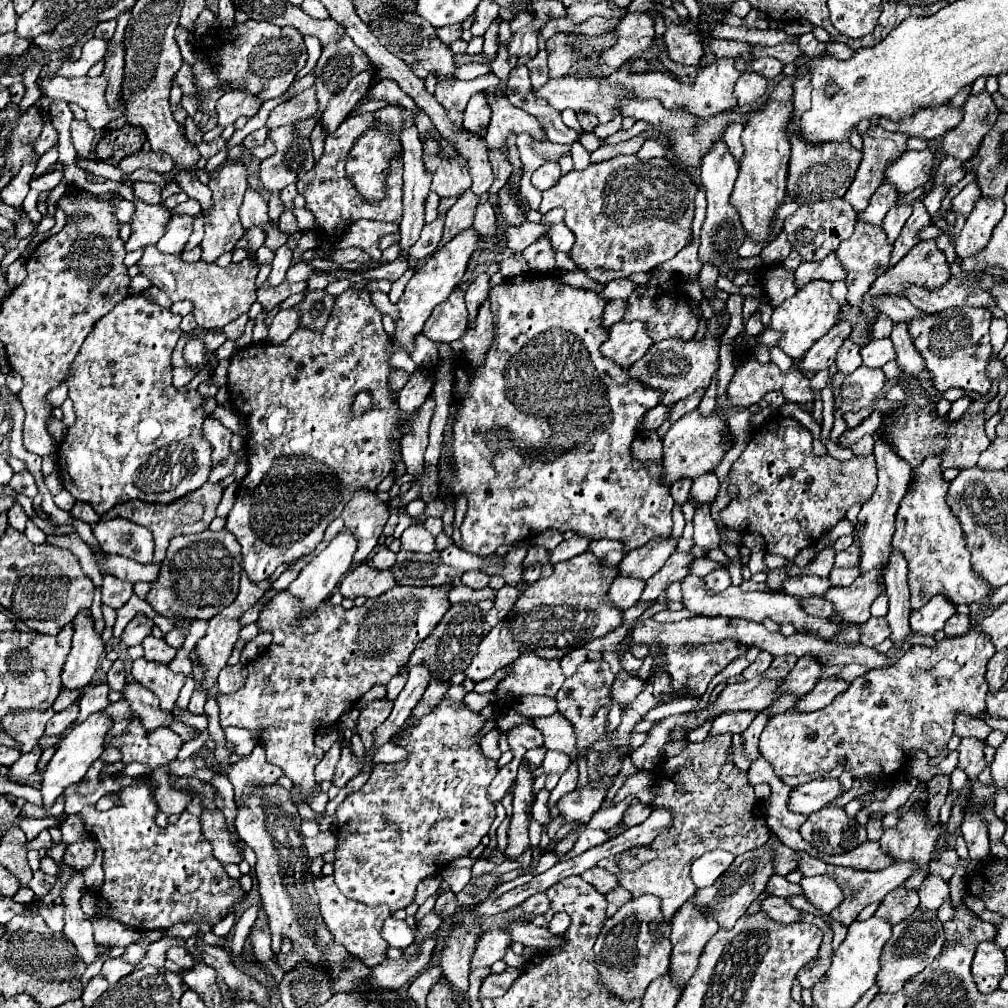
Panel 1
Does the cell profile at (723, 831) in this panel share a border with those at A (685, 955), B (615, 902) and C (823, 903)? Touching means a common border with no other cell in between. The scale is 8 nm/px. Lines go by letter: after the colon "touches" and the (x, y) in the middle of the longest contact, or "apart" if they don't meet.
A: touches (680, 907)
B: touches (627, 890)
C: apart

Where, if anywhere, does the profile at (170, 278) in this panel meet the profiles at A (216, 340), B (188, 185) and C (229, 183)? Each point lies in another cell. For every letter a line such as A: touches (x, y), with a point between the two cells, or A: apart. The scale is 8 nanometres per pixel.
A: touches (212, 330)
B: apart
C: touches (207, 261)

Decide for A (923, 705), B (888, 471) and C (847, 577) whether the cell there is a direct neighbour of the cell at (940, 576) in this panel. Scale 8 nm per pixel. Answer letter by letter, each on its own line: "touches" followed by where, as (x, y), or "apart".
A: apart
B: touches (894, 521)
C: apart

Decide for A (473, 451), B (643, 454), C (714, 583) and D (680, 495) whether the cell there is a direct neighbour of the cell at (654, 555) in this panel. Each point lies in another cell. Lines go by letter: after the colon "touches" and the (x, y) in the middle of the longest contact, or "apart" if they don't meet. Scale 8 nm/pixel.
A: touches (646, 543)
B: apart
C: apart
D: apart

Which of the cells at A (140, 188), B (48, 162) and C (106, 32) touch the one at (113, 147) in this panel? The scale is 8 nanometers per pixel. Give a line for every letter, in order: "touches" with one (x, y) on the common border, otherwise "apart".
A: apart
B: apart
C: apart

